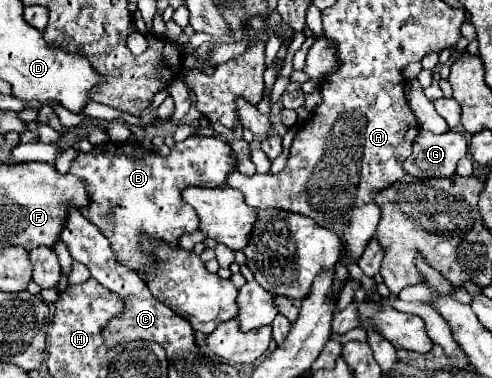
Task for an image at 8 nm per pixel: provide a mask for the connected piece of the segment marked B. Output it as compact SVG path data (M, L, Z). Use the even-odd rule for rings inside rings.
M194 136L186 138L182 144L174 144L168 156L158 156L154 150L144 150L138 144L128 142L106 142L102 146L94 146L92 152L78 152L70 174L84 180L92 200L92 204L80 208L80 212L104 232L122 264L142 272L154 256L150 252L142 252L138 236L144 232L168 242L170 246L178 246L178 238L182 234L194 232L198 228L198 216L180 194L188 186L222 186L230 168L236 166L230 152L228 142L206 136ZM110 208L114 208L114 214L108 214Z

